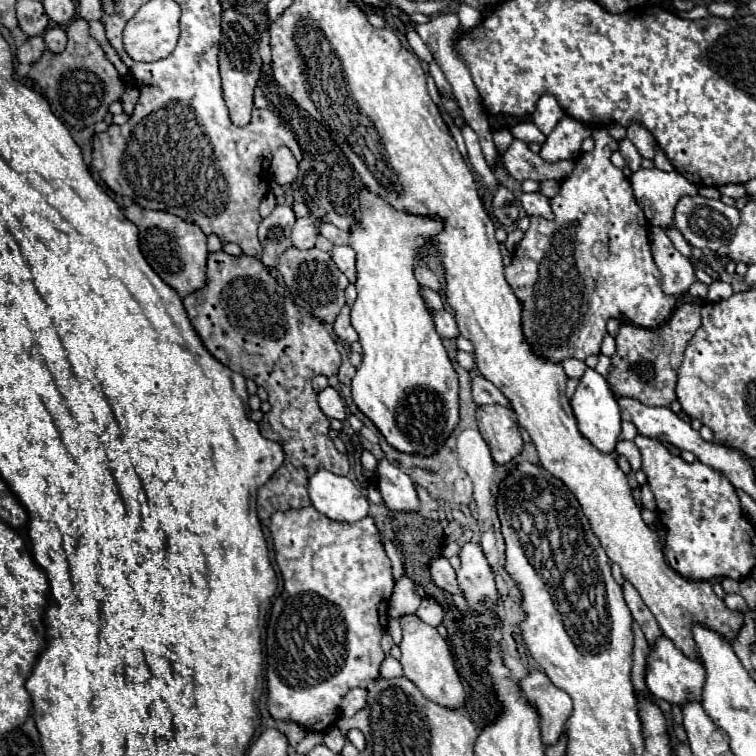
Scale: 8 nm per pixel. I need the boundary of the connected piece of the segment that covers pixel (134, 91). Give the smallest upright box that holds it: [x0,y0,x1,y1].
[121,86,139,115]

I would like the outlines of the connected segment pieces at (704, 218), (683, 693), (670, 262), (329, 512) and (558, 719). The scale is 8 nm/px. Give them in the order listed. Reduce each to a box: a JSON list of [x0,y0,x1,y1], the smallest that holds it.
[[674,195,740,251],[646,637,706,705],[650,229,696,297],[308,469,368,523],[520,671,572,745]]

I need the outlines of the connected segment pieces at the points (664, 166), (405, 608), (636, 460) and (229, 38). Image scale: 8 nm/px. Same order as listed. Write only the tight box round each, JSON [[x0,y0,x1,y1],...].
[[653,146,674,172],[390,577,422,617],[616,441,642,471],[220,9,262,125]]

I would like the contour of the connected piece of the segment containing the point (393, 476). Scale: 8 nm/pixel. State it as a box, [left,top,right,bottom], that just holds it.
[378,459,420,511]

